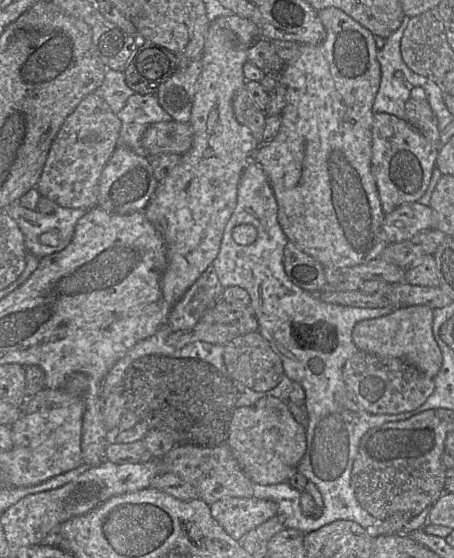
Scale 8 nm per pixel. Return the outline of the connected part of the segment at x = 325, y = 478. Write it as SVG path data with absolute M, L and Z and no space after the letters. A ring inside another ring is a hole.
M254 156L250 160L241 176L237 205L225 227L217 257L173 306L166 323L154 335L138 342L112 367L104 379L104 388L111 389L111 392L116 387L123 388L128 367L135 360L148 355L199 359L230 377L223 358L225 345L194 341L176 349L167 343L167 339L175 332L192 329L207 311L223 300L225 288L239 286L245 289L251 298L250 306L258 321L258 331L279 355L285 375L278 386L265 392L256 392L232 379L238 391L235 406L251 406L259 399L269 396L288 401L293 382L302 386L309 421L306 428L307 448L298 465L298 471L317 486L322 494L324 507L320 516L305 515L300 507L302 493L289 482L272 485L254 483L253 496L274 501L278 505L277 514L283 517L287 529L297 529L308 534L336 520L349 520L372 531L382 521L361 506L351 485L351 472L361 438L370 429L384 423L415 416L416 409L400 414L367 412L350 398L342 370L345 362L359 351L352 341L354 326L363 320L387 316L396 308L359 308L325 303L318 293L303 290L288 277L284 267L284 248L289 239L278 222L278 204L274 191L262 165ZM240 224L251 224L257 229L258 238L254 243L241 245L234 240L233 230Z

